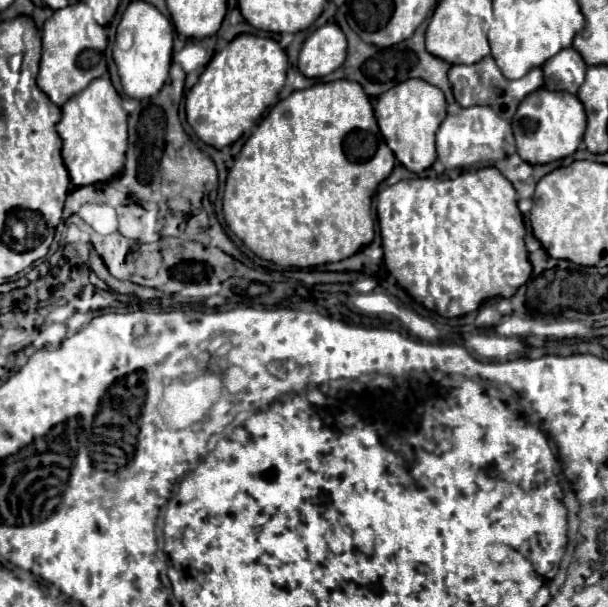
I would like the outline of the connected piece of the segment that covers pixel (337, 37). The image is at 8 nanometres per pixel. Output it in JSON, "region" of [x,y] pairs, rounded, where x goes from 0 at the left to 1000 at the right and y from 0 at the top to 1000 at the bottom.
{"region":[[[536,36],[507,59],[493,82],[490,112],[500,125],[520,129],[549,119],[569,96],[569,59],[553,36]]]}

